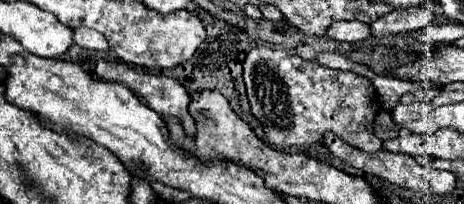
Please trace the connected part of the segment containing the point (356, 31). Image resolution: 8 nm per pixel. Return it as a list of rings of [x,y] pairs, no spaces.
[[[338,21],[328,29],[328,35],[336,41],[348,41],[348,43],[356,43],[362,39],[368,39],[370,33],[370,25],[366,23],[358,23],[358,21]]]

